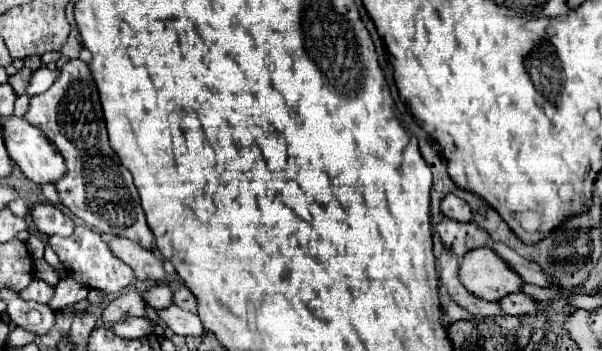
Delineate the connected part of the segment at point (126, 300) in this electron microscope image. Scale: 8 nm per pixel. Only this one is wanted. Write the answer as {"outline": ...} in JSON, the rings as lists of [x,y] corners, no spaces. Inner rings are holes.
{"outline":[[[127,290],[119,294],[103,308],[103,314],[101,314],[101,318],[109,324],[115,324],[123,316],[145,316],[145,304],[143,304],[141,292]]]}

